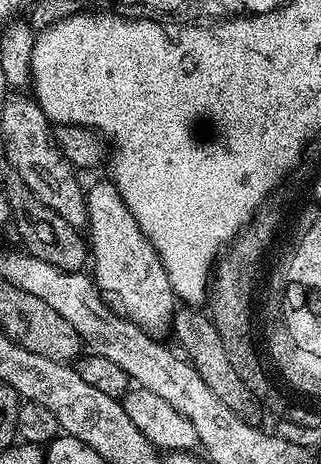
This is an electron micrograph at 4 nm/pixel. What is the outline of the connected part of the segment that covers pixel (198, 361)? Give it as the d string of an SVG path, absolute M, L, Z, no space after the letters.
M181 306L173 313L172 331L177 331L177 340L181 343L180 351L191 361L193 369L211 386L211 394L227 406L240 420L257 422L263 413L263 405L257 395L250 390L247 382L239 378L235 366L231 366L231 358L227 358L227 349L223 346L223 338L219 338L219 330L215 330L212 320L200 307Z

